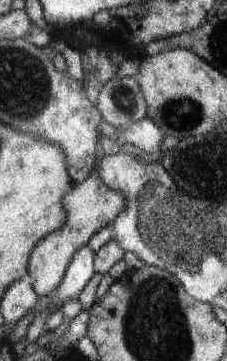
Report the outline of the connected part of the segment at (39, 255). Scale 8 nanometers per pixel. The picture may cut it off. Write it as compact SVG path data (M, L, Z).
M100 131L96 134L96 149L94 149L94 169L92 173L85 177L80 183L72 186L72 189L62 196L61 204L65 209L65 222L57 230L46 234L39 239L30 250L27 257L27 277L30 277L32 291L39 298L55 289L58 285L64 270L70 261L71 255L96 233L101 227L110 224L125 206L125 199L119 191L106 187L97 174L97 165L105 155L100 143Z

